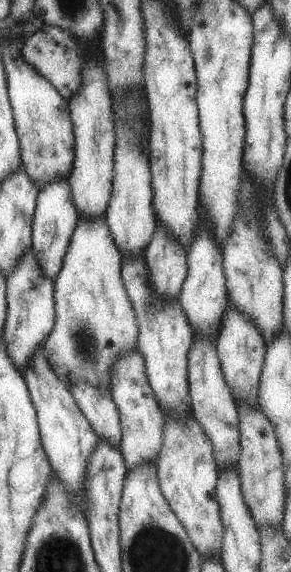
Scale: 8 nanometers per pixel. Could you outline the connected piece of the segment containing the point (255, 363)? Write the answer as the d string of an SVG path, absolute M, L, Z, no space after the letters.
M229 307L223 311L220 329L215 337L216 355L222 372L223 382L226 383L231 398L240 406L256 408L257 387L262 369L265 345L259 331L251 320L243 317L239 311Z

